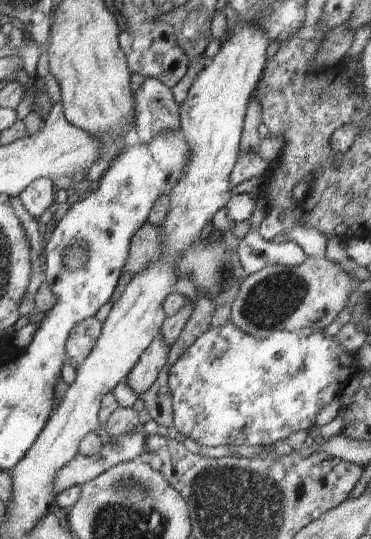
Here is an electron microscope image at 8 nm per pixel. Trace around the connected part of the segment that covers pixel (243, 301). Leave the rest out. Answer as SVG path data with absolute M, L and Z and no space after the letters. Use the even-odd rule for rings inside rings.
M325 256L308 257L300 266L265 266L242 281L231 304L230 322L258 340L268 338L274 331L323 330L345 314L353 287L354 278Z

